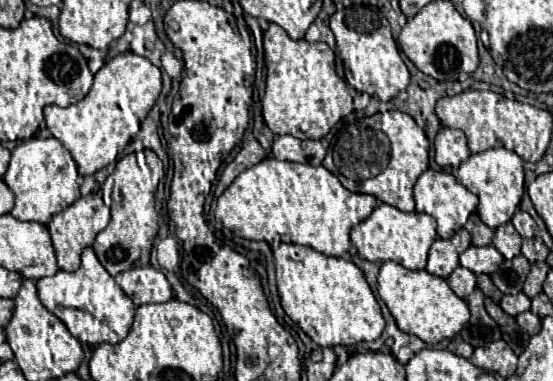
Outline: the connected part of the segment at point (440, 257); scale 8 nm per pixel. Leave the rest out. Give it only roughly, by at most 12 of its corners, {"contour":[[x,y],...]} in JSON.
{"contour":[[465,229],[437,239],[429,249],[427,271],[447,279],[459,255],[471,245]]}

